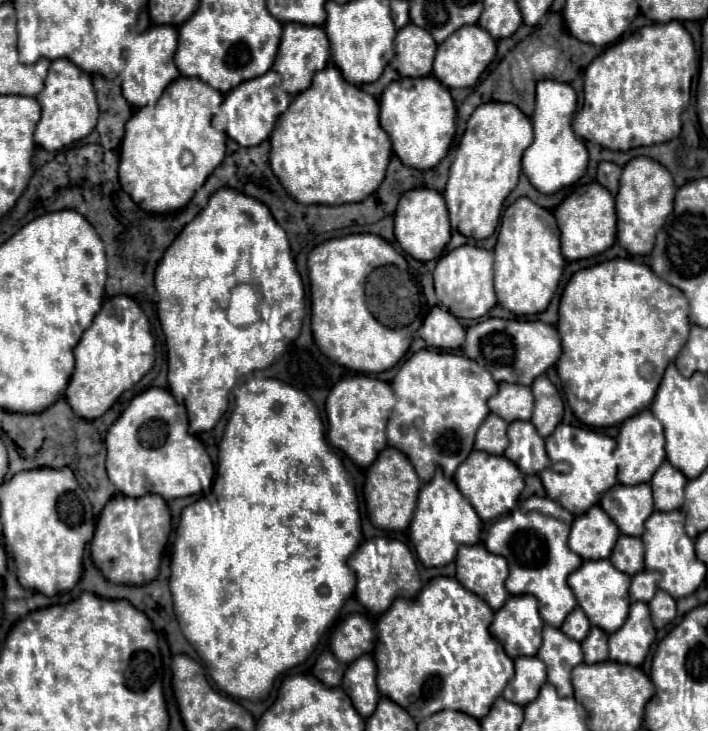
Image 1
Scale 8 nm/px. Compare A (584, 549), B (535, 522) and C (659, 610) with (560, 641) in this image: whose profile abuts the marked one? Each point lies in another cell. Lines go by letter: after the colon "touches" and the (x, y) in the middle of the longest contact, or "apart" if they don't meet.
A: apart
B: touches (552, 626)
C: apart

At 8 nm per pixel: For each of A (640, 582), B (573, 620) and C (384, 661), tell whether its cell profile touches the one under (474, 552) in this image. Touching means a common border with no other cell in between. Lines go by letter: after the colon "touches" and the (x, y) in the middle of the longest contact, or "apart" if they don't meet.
A: apart
B: apart
C: touches (474, 593)

